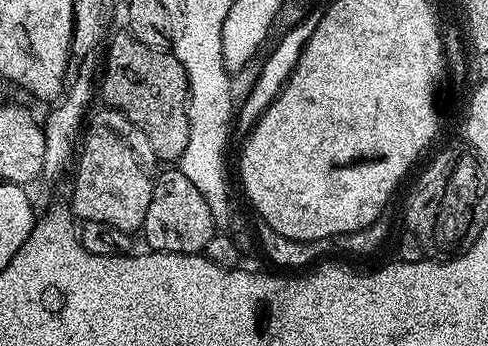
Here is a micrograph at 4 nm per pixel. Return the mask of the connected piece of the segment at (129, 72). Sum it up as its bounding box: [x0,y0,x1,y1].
[98,32,190,163]

